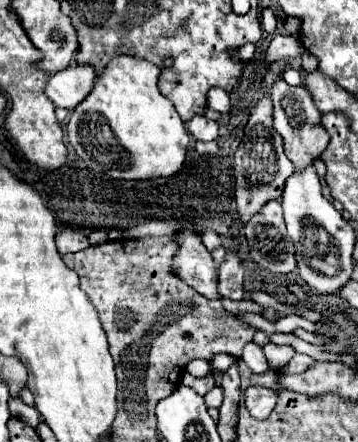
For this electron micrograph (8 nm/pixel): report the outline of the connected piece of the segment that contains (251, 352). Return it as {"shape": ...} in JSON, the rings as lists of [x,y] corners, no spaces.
{"shape":[[[249,342],[245,348],[243,348],[243,362],[255,372],[255,374],[261,374],[265,370],[269,370],[269,364],[267,364],[267,358],[263,354],[263,348],[257,346],[255,342]]]}

